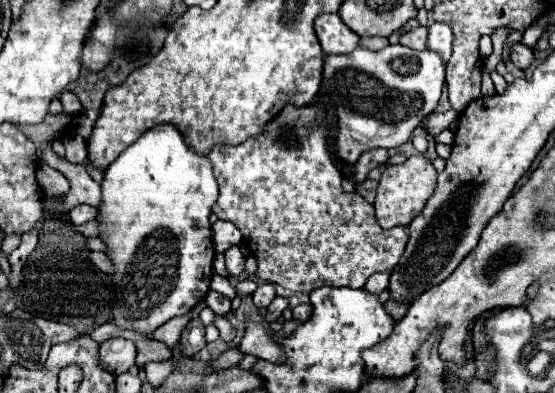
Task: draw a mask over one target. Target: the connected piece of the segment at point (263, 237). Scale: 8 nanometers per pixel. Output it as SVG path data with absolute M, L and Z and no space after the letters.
M287 104L267 122L261 134L251 136L237 146L223 142L215 144L207 156L219 182L219 200L213 206L213 212L219 220L229 220L241 230L259 262L257 276L261 280L305 294L325 284L361 288L373 272L391 270L399 262L407 244L407 228L381 228L375 220L373 206L365 198L341 190L341 176L329 152L325 104Z

